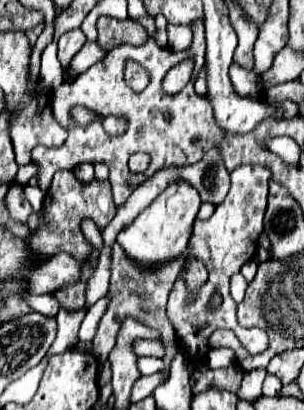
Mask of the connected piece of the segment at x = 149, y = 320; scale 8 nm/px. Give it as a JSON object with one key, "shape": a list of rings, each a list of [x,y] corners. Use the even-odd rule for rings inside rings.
{"shape":[[[114,242],[112,245],[112,276],[110,276],[112,302],[110,302],[106,314],[102,316],[96,338],[94,338],[94,356],[98,358],[98,362],[106,360],[106,356],[115,346],[122,320],[126,316],[134,316],[142,324],[146,324],[150,328],[156,328],[162,334],[160,342],[166,346],[164,364],[170,366],[170,360],[172,360],[174,352],[178,350],[178,342],[176,342],[176,336],[174,336],[174,326],[170,324],[170,320],[166,316],[166,302],[168,302],[168,294],[174,286],[174,280],[182,274],[184,258],[186,256],[180,256],[178,260],[174,260],[174,264],[166,264],[166,268],[158,268],[158,272],[148,272],[146,274],[146,272],[142,272],[142,268],[134,268],[134,264],[130,264],[130,260],[126,260],[126,252],[122,252],[121,246]],[[122,312],[126,312],[126,314],[122,314]]]}

